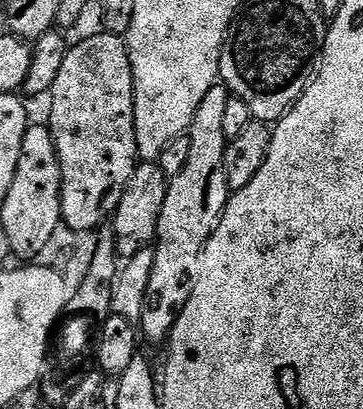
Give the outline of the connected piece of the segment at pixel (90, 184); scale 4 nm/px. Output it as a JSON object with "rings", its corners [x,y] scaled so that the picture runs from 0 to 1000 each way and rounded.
{"rings":[[[300,76],[273,83],[190,112],[138,225],[143,264],[127,291],[171,403],[171,545],[198,565],[262,567],[311,533],[380,401],[353,108]]]}

